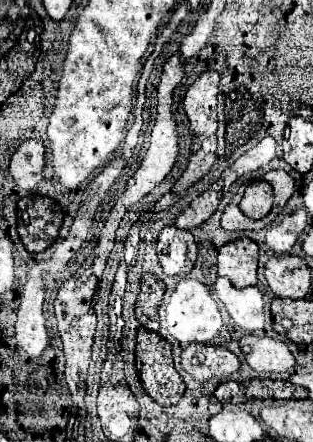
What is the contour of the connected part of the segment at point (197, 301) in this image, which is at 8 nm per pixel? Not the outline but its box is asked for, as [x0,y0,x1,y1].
[158,275,224,353]

